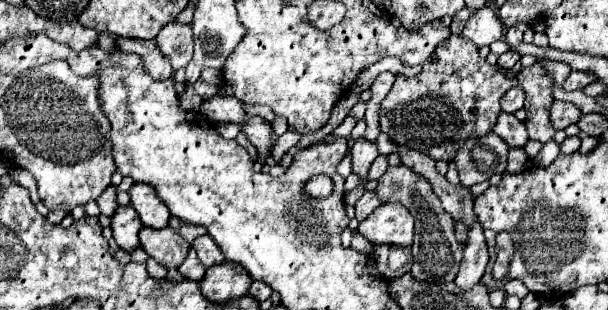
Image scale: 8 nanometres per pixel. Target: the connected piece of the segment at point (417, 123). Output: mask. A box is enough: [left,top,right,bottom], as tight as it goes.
[380,34,518,162]

